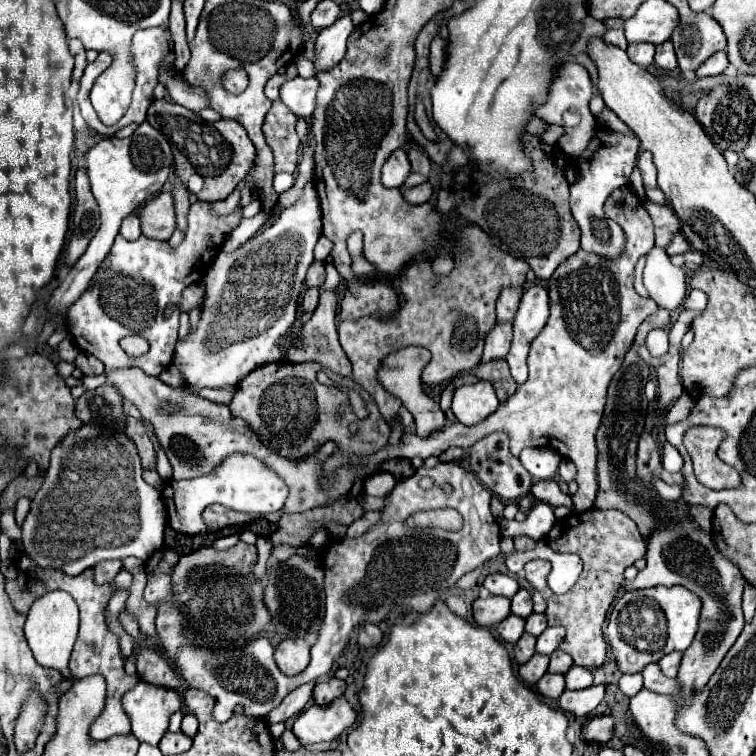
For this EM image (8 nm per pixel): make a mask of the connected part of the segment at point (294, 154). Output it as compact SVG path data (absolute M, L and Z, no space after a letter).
M279 99L272 103L271 111L265 117L263 133L275 155L275 173L279 171L295 173L297 169L301 147L301 139L295 131L297 120L298 117L295 117Z

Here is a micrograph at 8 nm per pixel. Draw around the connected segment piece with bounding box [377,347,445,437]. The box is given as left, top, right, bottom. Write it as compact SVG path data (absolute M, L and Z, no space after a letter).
M403 347L403 349L397 349L395 353L389 353L381 361L381 367L377 371L377 379L385 387L385 391L395 395L411 411L415 425L417 425L417 435L421 435L421 437L427 437L429 433L433 433L445 425L445 415L439 409L439 403L435 403L423 391L423 385L421 385L421 371L429 363L429 359L431 359L431 353L423 347Z

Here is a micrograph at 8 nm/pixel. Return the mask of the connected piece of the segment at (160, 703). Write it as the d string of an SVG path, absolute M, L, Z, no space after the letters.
M139 681L125 697L123 697L123 709L127 711L129 719L133 719L131 723L131 731L139 741L157 745L161 741L161 737L165 735L167 727L169 727L169 715L181 711L183 707L183 697L173 691L173 689L165 689L165 687L155 687L155 685L147 685L143 681Z

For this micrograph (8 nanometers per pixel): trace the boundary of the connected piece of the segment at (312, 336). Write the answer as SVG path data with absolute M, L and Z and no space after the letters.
M333 289L321 293L319 305L313 311L313 317L303 325L303 331L301 331L301 335L297 339L297 345L289 347L285 357L289 361L295 361L295 363L317 361L317 363L329 367L333 373L337 373L341 377L349 377L351 375L351 361L343 353L343 349L339 345L339 337L337 337L337 293Z

